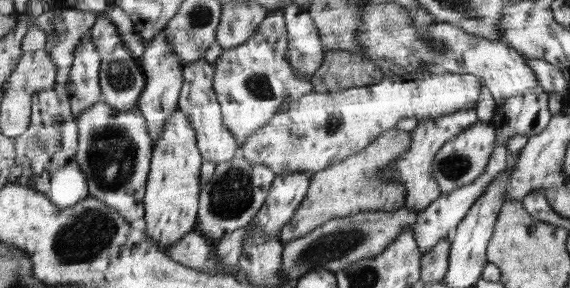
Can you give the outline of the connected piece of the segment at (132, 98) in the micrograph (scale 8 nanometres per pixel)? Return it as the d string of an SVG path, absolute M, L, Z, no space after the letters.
M117 45L101 58L99 86L102 100L117 111L134 111L145 89L145 76L129 50Z

